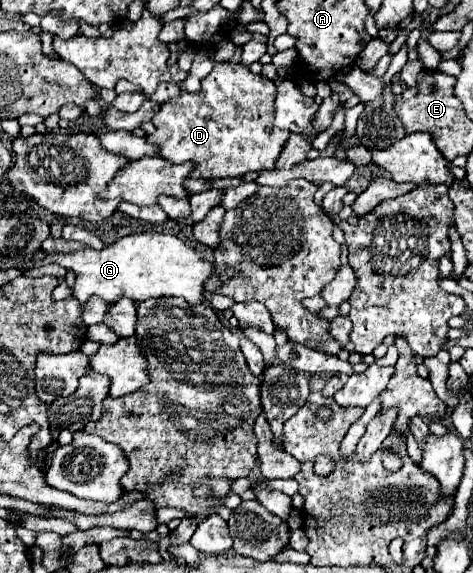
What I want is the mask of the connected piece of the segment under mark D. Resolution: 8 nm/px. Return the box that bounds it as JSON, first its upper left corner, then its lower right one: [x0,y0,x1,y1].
[147,62,291,178]

